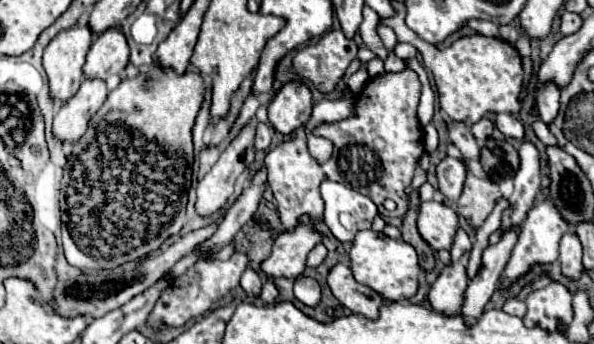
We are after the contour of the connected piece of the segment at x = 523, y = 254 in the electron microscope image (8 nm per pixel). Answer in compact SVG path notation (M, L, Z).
M544 199L542 203L538 203L538 207L532 207L526 221L522 223L522 231L518 235L518 243L512 249L510 261L504 267L504 275L500 279L500 287L506 291L514 281L518 281L522 275L526 275L534 265L550 265L558 259L558 243L562 239L562 235L568 231L568 223L560 217L560 213L554 209L550 199Z

